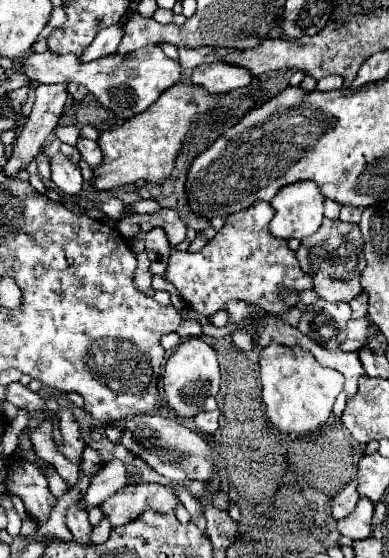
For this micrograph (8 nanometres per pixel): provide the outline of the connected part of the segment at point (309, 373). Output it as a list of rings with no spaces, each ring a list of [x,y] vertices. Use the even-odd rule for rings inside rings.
[[[268,345],[260,351],[260,379],[262,379],[262,401],[266,403],[266,413],[270,423],[280,433],[292,435],[310,435],[320,433],[326,425],[328,417],[332,415],[334,399],[342,393],[344,375],[336,369],[326,369],[314,361],[312,353],[302,351],[300,347],[286,347],[286,345]]]

